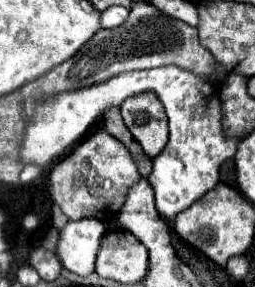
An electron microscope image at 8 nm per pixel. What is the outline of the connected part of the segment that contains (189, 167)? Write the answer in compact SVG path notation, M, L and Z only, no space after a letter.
M151 68L139 72L125 72L109 78L103 84L93 84L89 88L63 92L41 102L29 100L27 106L27 130L21 142L21 160L25 164L49 166L61 158L71 146L75 146L87 128L111 106L119 106L127 96L141 92L155 92L163 102L169 118L169 142L159 156L153 158L153 170L147 176L155 192L157 212L173 222L175 216L187 210L195 200L209 192L219 182L219 166L233 158L237 140L227 140L221 130L221 102L219 88L205 82L197 74L177 68Z

